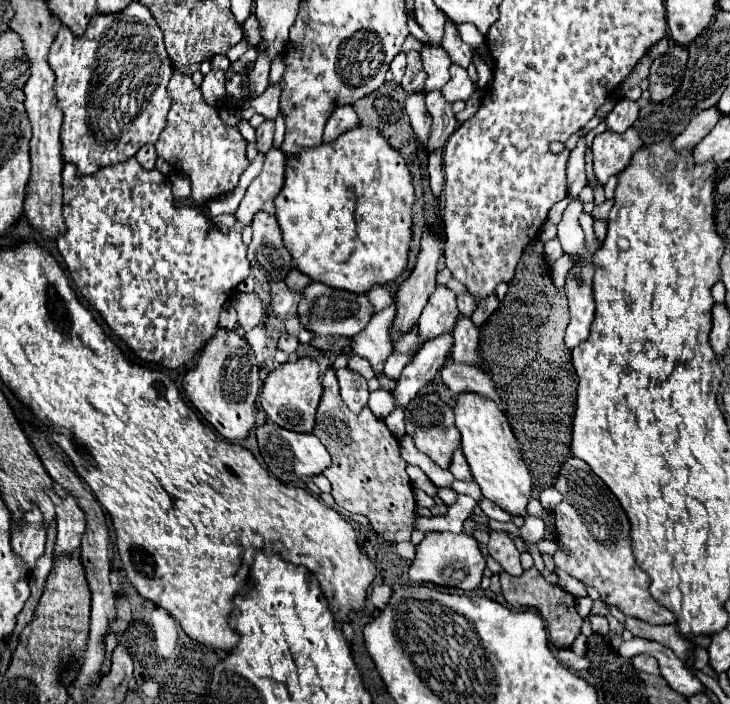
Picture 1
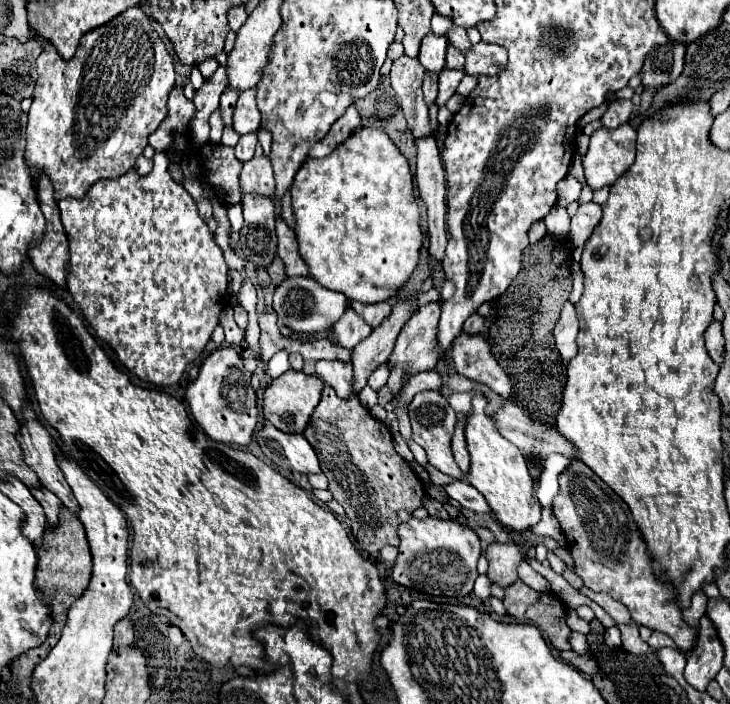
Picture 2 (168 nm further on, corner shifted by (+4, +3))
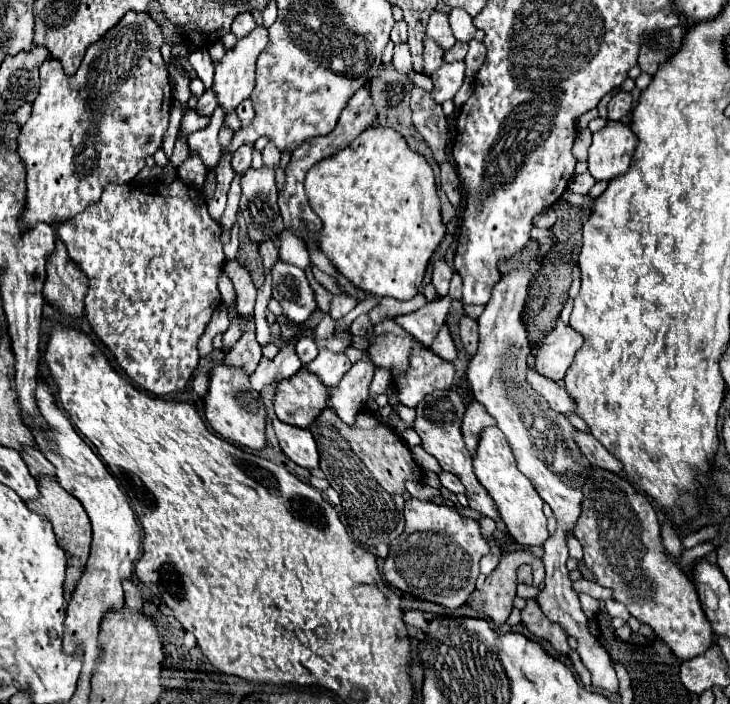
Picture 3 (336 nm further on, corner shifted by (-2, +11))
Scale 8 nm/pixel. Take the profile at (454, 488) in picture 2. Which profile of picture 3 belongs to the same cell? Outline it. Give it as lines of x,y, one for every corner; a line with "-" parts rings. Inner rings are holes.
440,471
440,473
438,473
438,477
440,477
442,487
446,487
450,493
454,493
454,495
464,493
462,483
460,483
460,481
458,481
458,477
454,477
452,473
448,473
448,471

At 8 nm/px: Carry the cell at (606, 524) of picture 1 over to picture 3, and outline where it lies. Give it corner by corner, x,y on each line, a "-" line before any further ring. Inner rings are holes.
594,469
582,491
582,515
574,537
580,541
584,563
596,575
598,585
612,589
614,599
624,603
640,623
650,625
678,659
686,661
706,653
714,643
714,633
702,613
694,583
670,561
660,541
660,525
648,499
626,479
602,469

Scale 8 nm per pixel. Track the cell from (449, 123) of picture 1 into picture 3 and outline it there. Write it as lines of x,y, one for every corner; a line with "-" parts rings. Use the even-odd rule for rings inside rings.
424,35
424,67
426,67
426,75
432,75
444,63
442,55
444,55
444,51
440,49
440,45
434,39

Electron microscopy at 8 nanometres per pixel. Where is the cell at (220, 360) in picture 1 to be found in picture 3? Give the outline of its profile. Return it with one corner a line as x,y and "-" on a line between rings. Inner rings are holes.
220,363
212,371
212,377
210,377
210,389
208,389
208,395
204,397
204,413
206,413
206,419
212,425
212,429
222,439
228,439
236,445
250,447
256,451
266,445
266,437
264,437
266,409
264,409
260,393
256,393
250,387
246,373
240,373
238,369

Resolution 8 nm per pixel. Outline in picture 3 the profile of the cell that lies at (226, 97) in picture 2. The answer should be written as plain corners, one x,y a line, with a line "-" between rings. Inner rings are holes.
216,107
214,115
210,117
210,125
206,129
194,131
188,137
190,149
194,149
194,153
198,153
208,167
214,167
222,155
222,147
218,143
218,131
220,131
222,123
224,123
222,107

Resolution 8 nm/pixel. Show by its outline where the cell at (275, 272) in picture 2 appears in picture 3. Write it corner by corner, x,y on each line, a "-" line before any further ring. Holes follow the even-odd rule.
268,239
268,241
262,241
258,243
258,251
260,251
260,257
262,257
262,265
264,269
268,271
270,265
274,265
274,261
278,261
280,253
278,253
278,247

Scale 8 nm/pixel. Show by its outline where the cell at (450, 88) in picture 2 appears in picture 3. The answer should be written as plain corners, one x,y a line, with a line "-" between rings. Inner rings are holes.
462,61
458,63
442,63
440,69
436,69
436,73
432,73
432,97
438,103
444,103
448,99
452,99
458,89
462,87
462,79
464,79
464,65

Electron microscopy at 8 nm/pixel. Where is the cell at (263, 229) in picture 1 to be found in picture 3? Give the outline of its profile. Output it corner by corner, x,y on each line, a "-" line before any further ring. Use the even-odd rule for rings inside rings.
246,169
240,179
242,199
240,213
248,225
248,237
258,241
266,241
266,237
276,237
278,229
282,229
282,217
278,217
278,189
274,183
274,169

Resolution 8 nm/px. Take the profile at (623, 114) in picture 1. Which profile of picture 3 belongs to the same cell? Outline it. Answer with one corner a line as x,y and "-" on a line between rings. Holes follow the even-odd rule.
618,91
610,103
608,103
608,119
610,121
620,121
624,115
628,115
632,111
632,95

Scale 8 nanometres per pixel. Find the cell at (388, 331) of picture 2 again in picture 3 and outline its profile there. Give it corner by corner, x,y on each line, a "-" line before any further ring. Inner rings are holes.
370,359
358,361
342,377
342,381
330,389
330,407
350,427
354,425
356,415
362,411
364,403
368,401
368,387
370,387
370,377
374,375
374,369
376,365

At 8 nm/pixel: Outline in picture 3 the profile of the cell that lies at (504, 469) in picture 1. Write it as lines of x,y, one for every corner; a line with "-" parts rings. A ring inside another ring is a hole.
490,427
486,429
486,433
482,433
482,441
474,455
474,473
478,481
486,487
490,497
494,497
510,537
522,547
542,547
544,541
550,537
542,511
544,501
536,495
536,489
530,485
530,481
526,481
526,477
522,477
522,473
518,471
514,453
498,427

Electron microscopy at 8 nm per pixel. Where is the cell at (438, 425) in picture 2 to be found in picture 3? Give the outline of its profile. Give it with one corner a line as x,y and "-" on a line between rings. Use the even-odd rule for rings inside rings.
434,391
432,395
426,395
418,409
416,409
416,421
414,421
414,429
416,433
420,435
422,439
422,447
424,451
428,451
432,457
436,457
436,461
440,463
440,467
444,471
450,471
454,473
462,485
466,487
466,497
468,497
468,507
494,519
496,523
500,521
500,513
496,509
496,503
494,499
488,495
488,491
478,483
474,471
472,471
472,455
468,453
466,445
464,445
464,439
462,439
462,431
460,431
460,425
462,425
462,417
464,417
464,411
466,411
466,405
462,403
460,395
456,391

